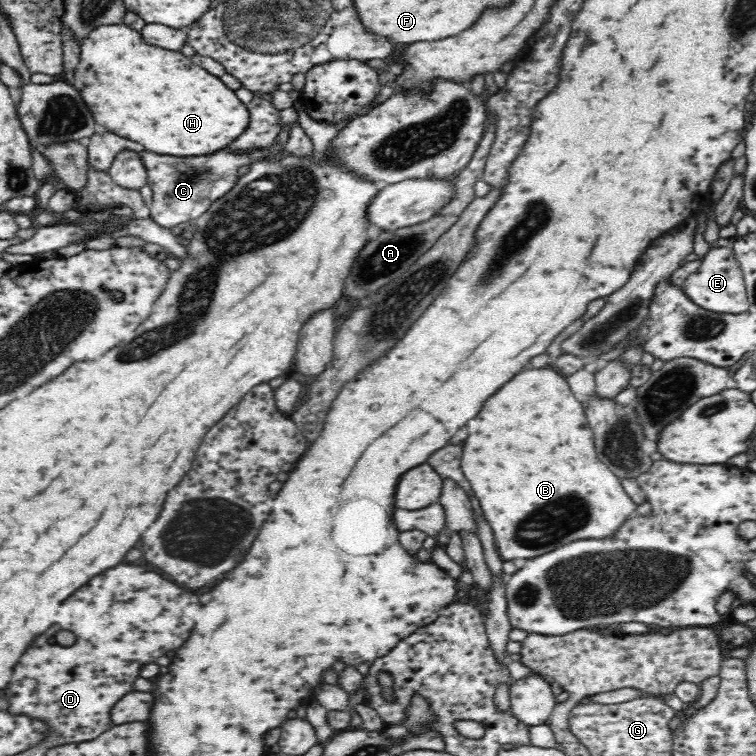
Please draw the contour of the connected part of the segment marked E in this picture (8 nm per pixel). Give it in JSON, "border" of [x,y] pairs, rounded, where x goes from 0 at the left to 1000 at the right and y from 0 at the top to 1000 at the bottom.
{"border":[[[942,327],[927,343],[926,353],[913,364],[902,380],[906,390],[939,413],[976,415],[991,407],[981,354],[967,328]]]}

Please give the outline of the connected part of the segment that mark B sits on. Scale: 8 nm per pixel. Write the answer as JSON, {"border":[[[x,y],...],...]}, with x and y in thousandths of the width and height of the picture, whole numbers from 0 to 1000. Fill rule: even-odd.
{"border":[[[722,484],[717,488],[690,489],[685,497],[680,497],[667,513],[661,513],[635,542],[630,550],[630,561],[622,566],[622,577],[614,585],[614,595],[610,606],[610,620],[615,627],[616,635],[622,640],[628,659],[634,664],[636,683],[643,687],[648,694],[664,741],[680,741],[680,738],[702,739],[708,735],[717,735],[717,731],[730,730],[733,726],[767,713],[800,713],[840,680],[841,667],[824,648],[821,634],[808,622],[804,622],[786,598],[784,569],[774,546],[770,533],[759,524],[757,515],[751,511],[747,499],[734,491],[730,484]]]}

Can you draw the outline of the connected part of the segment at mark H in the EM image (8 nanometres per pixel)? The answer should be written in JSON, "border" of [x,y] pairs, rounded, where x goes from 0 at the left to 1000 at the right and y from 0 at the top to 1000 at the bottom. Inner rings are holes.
{"border":[[[156,32],[156,33],[135,33],[130,37],[124,37],[119,42],[119,48],[111,53],[111,58],[106,61],[107,70],[104,74],[104,83],[97,93],[98,108],[97,115],[106,123],[108,132],[116,139],[119,148],[123,151],[126,160],[130,164],[143,171],[143,175],[149,175],[161,180],[161,183],[172,183],[183,190],[188,190],[193,198],[198,201],[214,204],[230,204],[230,206],[265,206],[265,204],[278,204],[283,198],[291,198],[296,193],[302,193],[304,188],[312,185],[315,177],[320,177],[328,167],[328,146],[325,140],[310,127],[310,122],[304,116],[299,116],[288,103],[278,101],[274,93],[259,87],[251,77],[246,77],[239,67],[220,66],[220,63],[212,63],[212,61],[201,61],[196,58],[185,41],[172,36],[171,33]]]}

